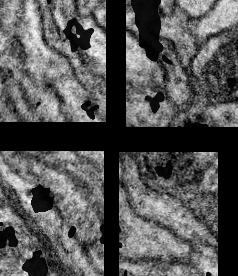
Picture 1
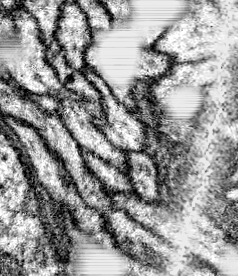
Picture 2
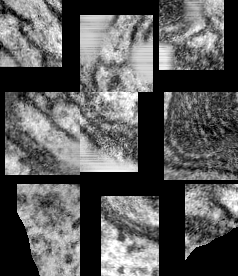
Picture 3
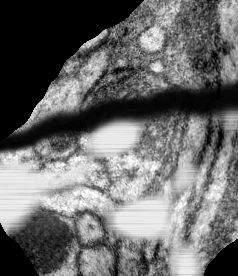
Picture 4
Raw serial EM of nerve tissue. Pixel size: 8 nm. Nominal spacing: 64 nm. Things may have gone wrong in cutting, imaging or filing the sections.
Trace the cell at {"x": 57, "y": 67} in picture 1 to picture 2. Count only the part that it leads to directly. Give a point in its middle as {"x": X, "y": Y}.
{"x": 24, "y": 59}

